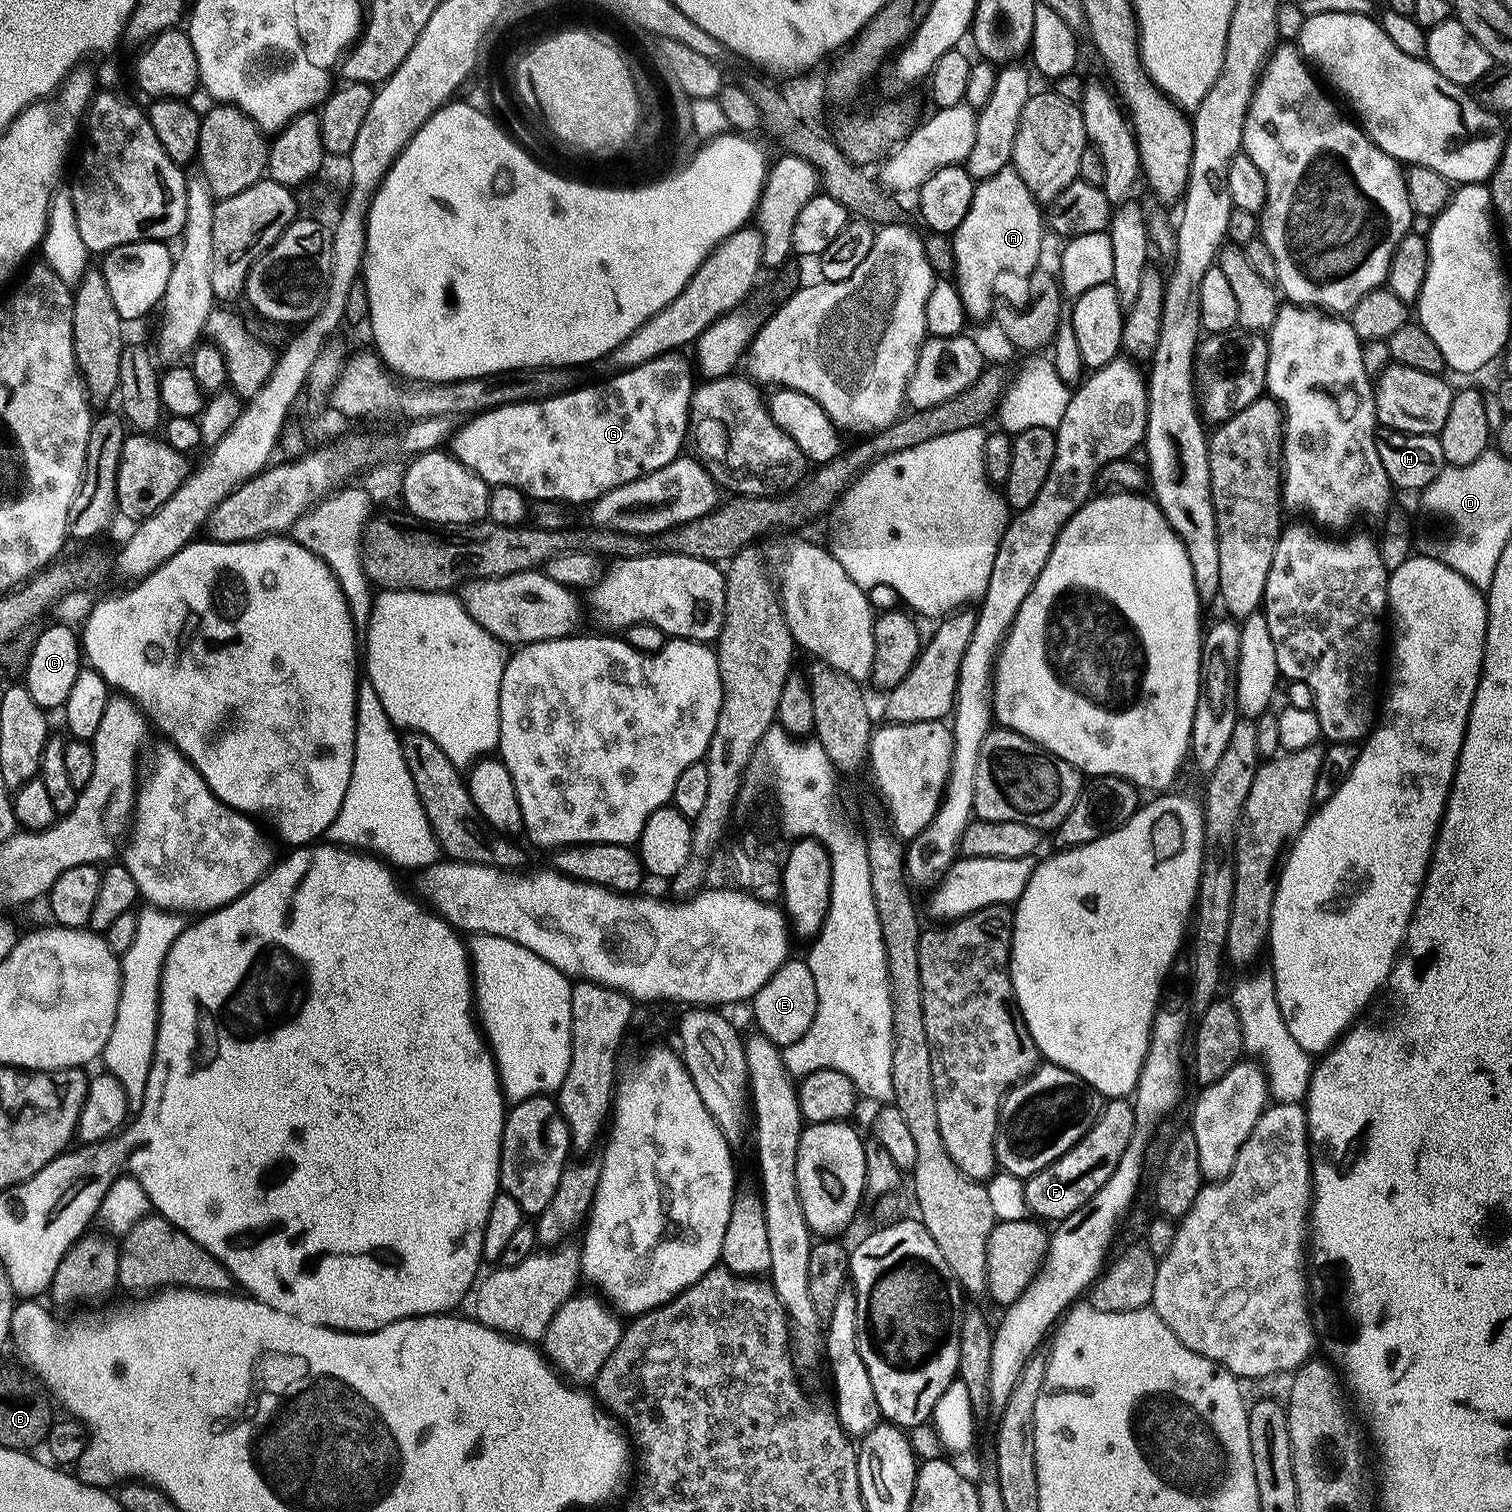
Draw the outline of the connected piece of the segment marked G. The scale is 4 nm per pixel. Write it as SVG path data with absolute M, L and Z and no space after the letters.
M669 354L660 356L657 360L639 364L637 368L626 368L617 371L615 374L612 374L612 377L601 388L580 388L580 386L576 386L567 392L561 393L559 396L552 396L548 399L525 400L524 403L506 404L500 408L492 408L481 412L479 415L473 415L471 418L465 419L463 421L465 424L460 429L457 427L453 431L450 439L450 451L458 462L462 462L462 466L466 466L471 472L478 474L490 486L497 484L514 486L518 490L522 490L524 495L533 501L561 500L569 506L584 503L584 505L587 505L589 502L597 500L599 496L605 496L611 488L617 488L626 482L645 476L648 472L658 470L681 455L683 448L680 447L683 446L684 440L686 444L686 437L690 432L688 407L692 404L692 389L694 387L692 370L694 374L693 365L688 365L688 360L684 357L684 354Z

